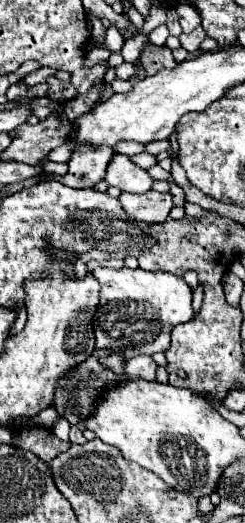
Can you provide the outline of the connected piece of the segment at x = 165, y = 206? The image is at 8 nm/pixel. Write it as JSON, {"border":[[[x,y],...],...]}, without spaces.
{"border":[[[147,191],[143,195],[121,193],[119,201],[133,219],[139,219],[145,223],[161,223],[169,217],[173,209],[171,193],[157,193],[157,191]]]}

